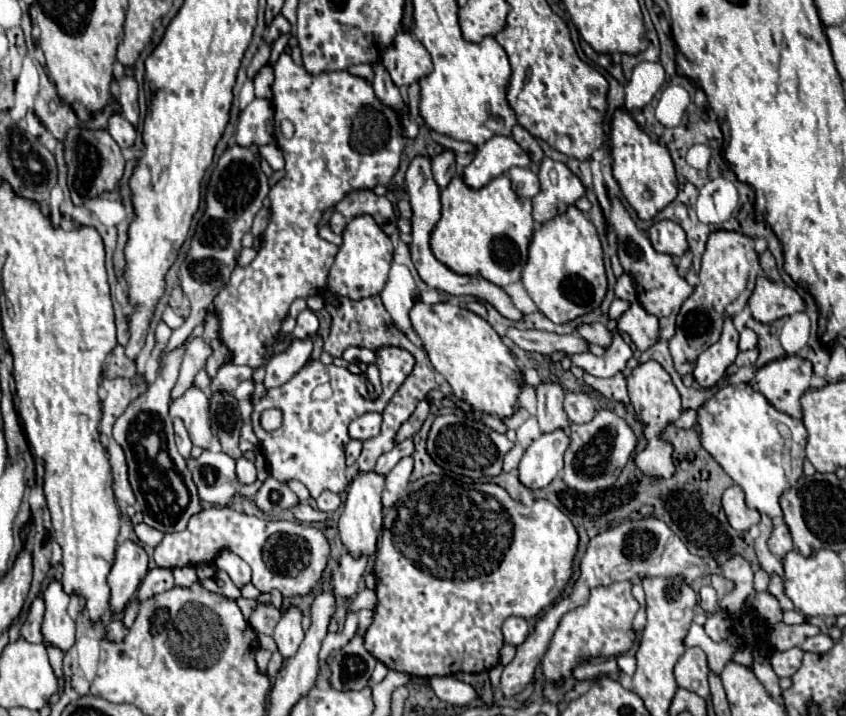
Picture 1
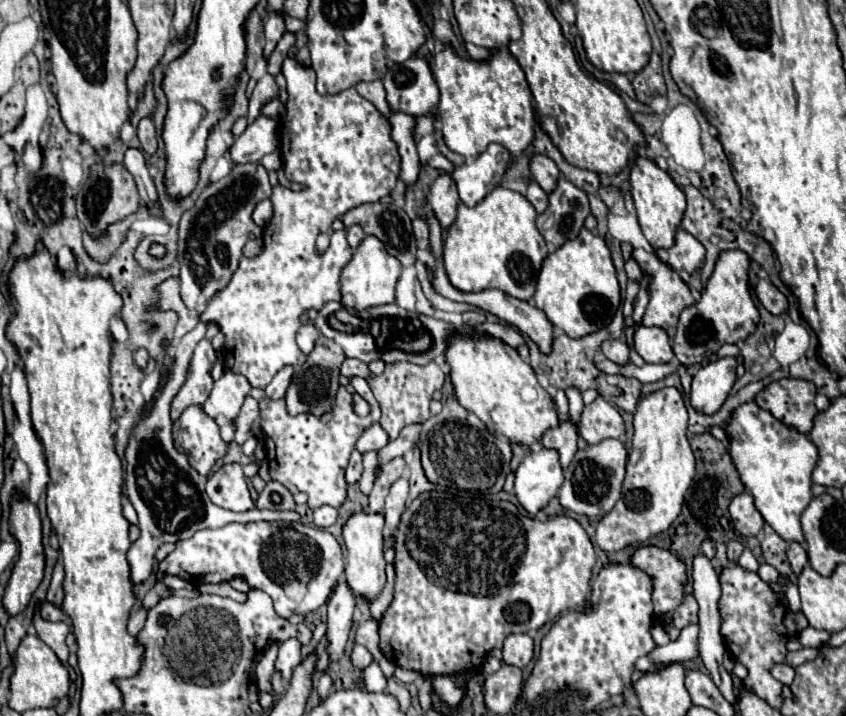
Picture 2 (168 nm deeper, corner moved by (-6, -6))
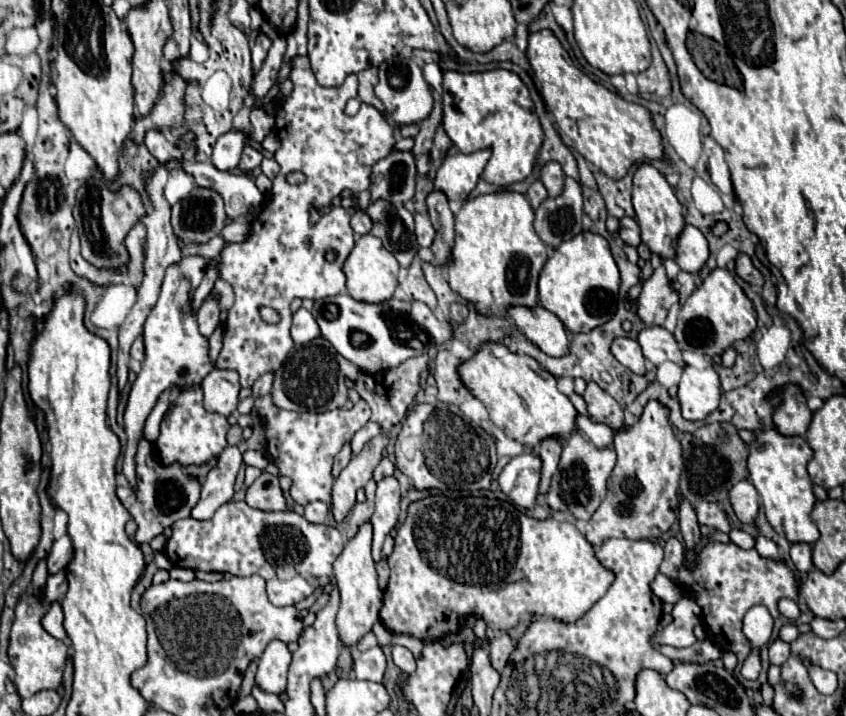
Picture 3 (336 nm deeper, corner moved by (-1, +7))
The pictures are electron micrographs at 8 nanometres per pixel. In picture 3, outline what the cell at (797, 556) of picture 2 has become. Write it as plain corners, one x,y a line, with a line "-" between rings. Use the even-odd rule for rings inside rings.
792,543
790,557
800,573
808,573
812,569
812,547
808,543

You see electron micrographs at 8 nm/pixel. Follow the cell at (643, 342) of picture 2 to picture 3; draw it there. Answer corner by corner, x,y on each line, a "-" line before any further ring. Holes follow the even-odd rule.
658,325
644,327
638,333
638,343
642,347
644,357
654,365
660,365
664,361
674,361
674,363
684,365
682,353
678,349
674,335
670,331
666,331
664,327
658,327

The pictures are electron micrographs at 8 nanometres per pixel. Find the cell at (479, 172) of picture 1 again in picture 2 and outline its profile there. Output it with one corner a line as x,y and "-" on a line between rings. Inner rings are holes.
489,144
489,148
473,162
457,166
451,174
459,190
459,200
465,206
475,206
493,188
499,186
505,164
511,160
509,152
501,144

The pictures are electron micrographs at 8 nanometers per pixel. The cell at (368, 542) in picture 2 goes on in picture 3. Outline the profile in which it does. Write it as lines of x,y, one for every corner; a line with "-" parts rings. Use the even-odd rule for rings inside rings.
366,521
358,527
358,533
346,543
344,551
334,561
334,577
340,589
340,611
338,611
338,631
340,639
346,645
356,645
360,637
372,631
372,625
378,621
378,613
382,607
382,591
378,589
378,573
376,563
372,559
372,523

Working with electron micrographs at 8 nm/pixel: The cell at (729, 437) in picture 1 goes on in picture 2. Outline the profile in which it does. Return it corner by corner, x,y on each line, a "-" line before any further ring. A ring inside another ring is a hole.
745,402
733,412
727,432
731,438
729,452
739,470
741,482
755,498
755,506
765,522
785,542
805,544
799,518
811,502
811,472
819,458
815,444
795,428
781,424
755,402

